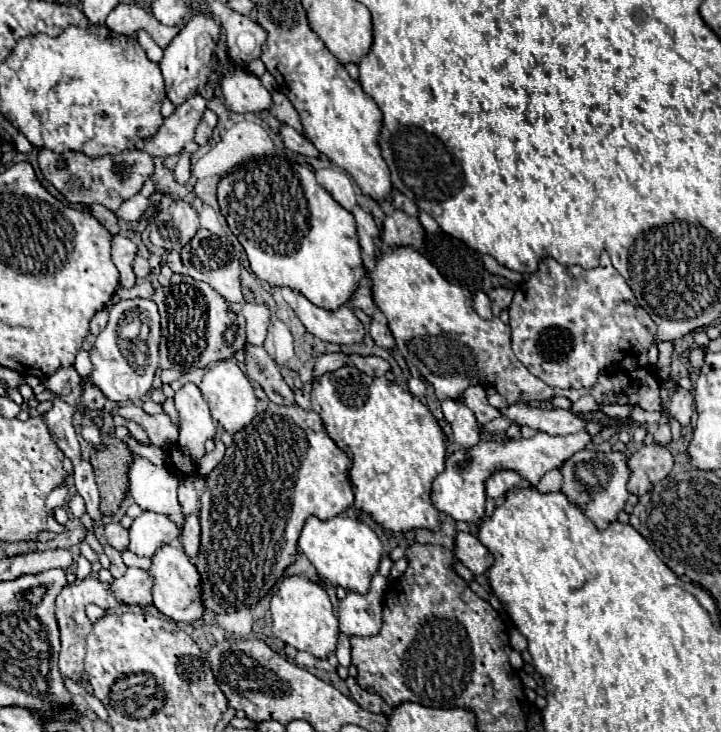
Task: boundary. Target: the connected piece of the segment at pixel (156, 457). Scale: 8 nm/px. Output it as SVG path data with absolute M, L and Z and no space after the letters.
M131 435L125 441L129 448L137 455L148 459L155 465L165 466L164 451L162 448L153 445L149 447L141 446Z

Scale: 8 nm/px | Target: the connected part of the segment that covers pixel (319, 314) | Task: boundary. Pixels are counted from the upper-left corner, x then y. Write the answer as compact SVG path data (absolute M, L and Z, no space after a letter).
M298 294L296 314L304 322L306 330L324 342L360 344L364 340L366 330L364 330L362 322L346 306L330 312L330 310L314 306L308 298Z

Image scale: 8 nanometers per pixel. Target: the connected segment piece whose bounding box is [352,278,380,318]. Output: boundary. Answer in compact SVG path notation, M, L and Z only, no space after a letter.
M364 278L364 280L360 282L360 286L358 286L358 290L354 292L352 302L354 302L354 306L358 306L360 310L364 310L368 316L378 318L378 316L380 316L380 310L378 310L378 306L376 306L374 298L370 298L370 290L372 290L372 288L368 286L368 280Z

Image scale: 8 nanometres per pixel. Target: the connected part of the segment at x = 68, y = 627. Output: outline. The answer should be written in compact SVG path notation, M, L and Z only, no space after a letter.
M84 578L80 582L68 584L62 588L62 592L58 594L56 602L54 602L54 612L56 612L56 620L58 620L58 628L60 628L60 656L58 656L58 668L62 676L70 676L74 680L80 682L80 672L84 670L84 654L86 654L86 636L92 630L88 616L84 614L84 606L86 604L98 604L104 610L110 608L120 608L120 604L110 596L110 586L94 580L94 578Z

